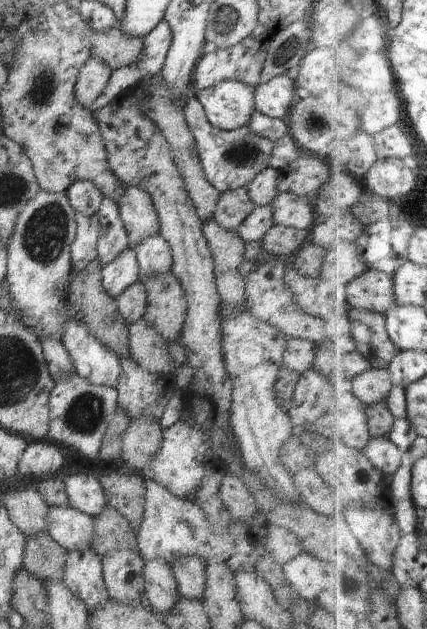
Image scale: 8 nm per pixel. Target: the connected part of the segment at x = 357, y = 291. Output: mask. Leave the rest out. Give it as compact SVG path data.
M369 269L347 284L347 293L354 309L387 315L396 303L393 277L382 270Z

